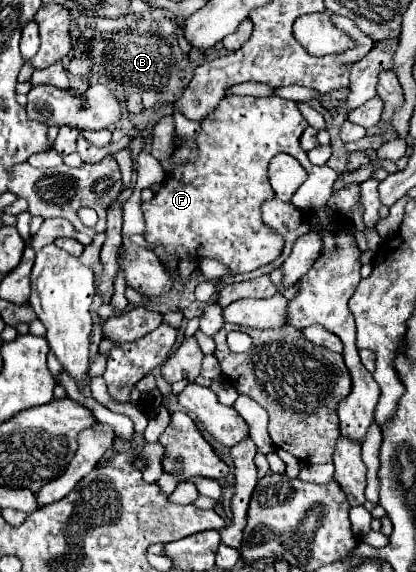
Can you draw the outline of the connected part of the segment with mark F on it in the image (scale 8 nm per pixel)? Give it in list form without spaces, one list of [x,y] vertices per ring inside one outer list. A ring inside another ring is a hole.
[[[225,96],[219,106],[205,116],[201,122],[201,130],[195,138],[197,144],[197,160],[187,164],[177,164],[173,170],[167,172],[161,188],[153,194],[149,202],[141,202],[145,232],[143,238],[149,242],[149,248],[161,258],[163,264],[181,262],[181,260],[199,260],[199,258],[215,258],[219,260],[231,276],[253,272],[275,258],[281,256],[285,240],[261,220],[261,204],[275,196],[269,178],[267,178],[267,164],[275,154],[287,152],[289,156],[297,158],[307,172],[307,180],[299,186],[293,194],[291,204],[299,210],[319,210],[327,204],[337,174],[329,166],[313,166],[307,160],[305,150],[299,144],[303,130],[309,126],[307,120],[301,116],[297,102],[285,100],[279,96]]]

